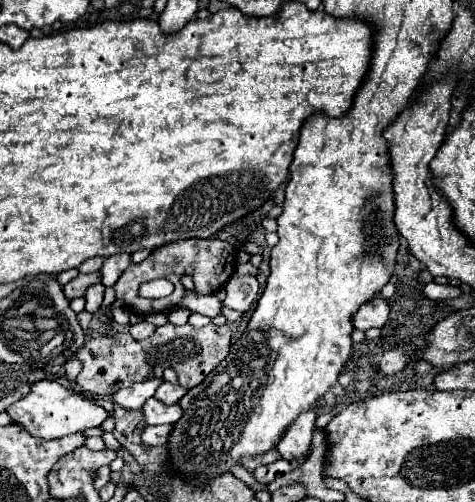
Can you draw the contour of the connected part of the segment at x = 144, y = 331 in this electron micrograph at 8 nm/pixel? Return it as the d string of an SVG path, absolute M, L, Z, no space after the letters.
M143 320L143 322L135 324L135 326L129 326L129 332L131 332L133 338L137 338L137 340L145 340L145 338L149 338L149 336L155 332L155 326Z

